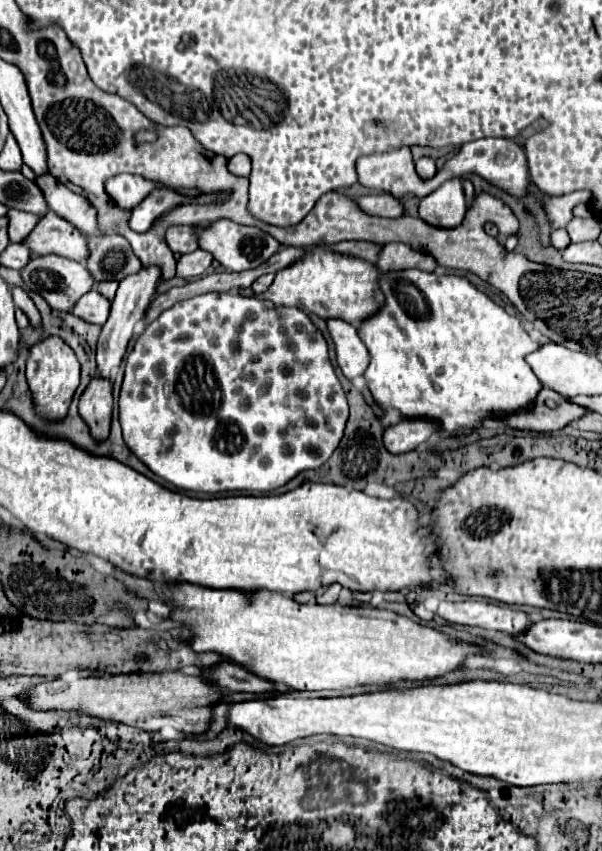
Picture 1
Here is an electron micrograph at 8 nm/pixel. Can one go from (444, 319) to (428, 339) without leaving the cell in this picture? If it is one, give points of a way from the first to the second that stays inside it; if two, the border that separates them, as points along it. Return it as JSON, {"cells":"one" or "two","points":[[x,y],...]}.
{"cells":"one","points":[[425,334]]}

